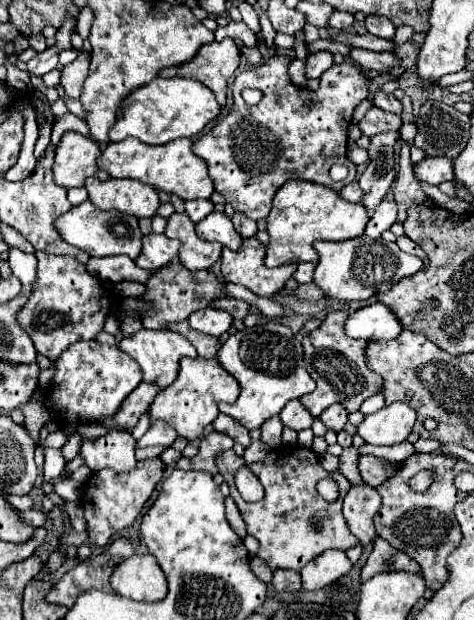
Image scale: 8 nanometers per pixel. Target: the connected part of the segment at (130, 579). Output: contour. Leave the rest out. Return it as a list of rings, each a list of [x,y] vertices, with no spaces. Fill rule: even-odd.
[[[133,555],[119,563],[111,575],[115,593],[135,601],[161,601],[167,595],[167,579],[153,555]]]

